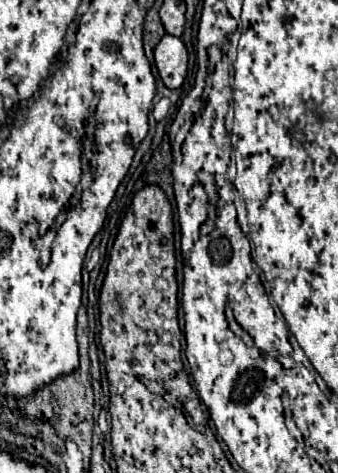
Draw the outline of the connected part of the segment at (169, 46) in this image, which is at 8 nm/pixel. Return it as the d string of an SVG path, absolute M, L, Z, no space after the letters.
M165 34L155 46L155 64L163 84L171 90L179 88L187 74L187 50L181 38Z

